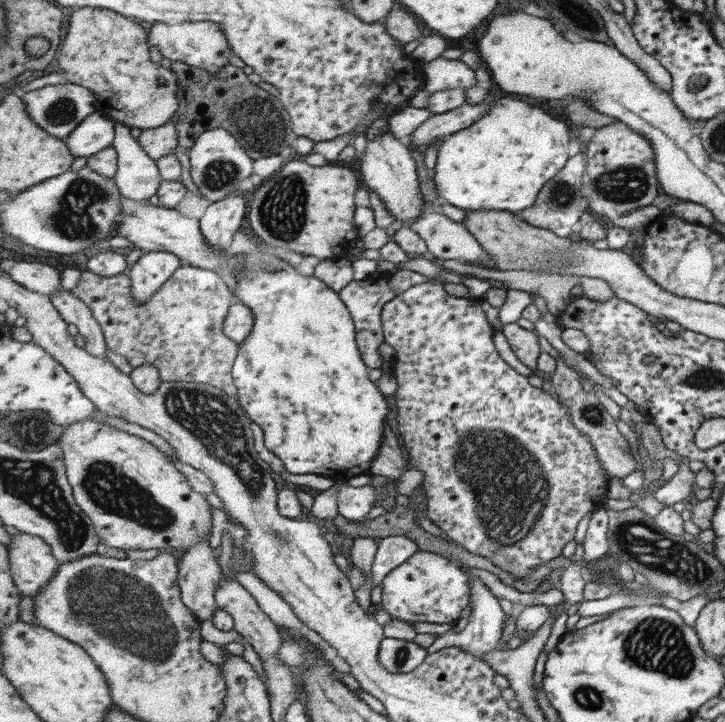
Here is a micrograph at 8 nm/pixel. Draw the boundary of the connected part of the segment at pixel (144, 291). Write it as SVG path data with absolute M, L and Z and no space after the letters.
M146 251L129 271L134 301L144 305L180 270L181 259L169 251Z

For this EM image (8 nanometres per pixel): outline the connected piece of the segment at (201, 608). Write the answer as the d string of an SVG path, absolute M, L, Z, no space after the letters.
M209 539L192 546L180 561L182 601L197 619L212 620L216 606L216 588L223 578L219 560L213 557Z

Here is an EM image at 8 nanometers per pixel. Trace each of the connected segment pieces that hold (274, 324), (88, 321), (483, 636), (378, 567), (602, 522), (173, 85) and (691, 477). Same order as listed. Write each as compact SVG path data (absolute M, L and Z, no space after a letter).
M255 244L250 251L240 252L239 259L245 266L243 276L234 288L235 296L240 302L246 304L253 311L255 320L251 334L240 343L240 349L232 368L234 381L238 386L238 397L240 403L245 407L251 421L260 424L266 434L266 445L271 452L274 452L284 463L285 468L293 474L320 474L333 481L353 478L357 474L369 473L371 463L378 455L384 439L385 424L389 416L389 408L393 405L392 398L383 395L377 388L377 383L369 380L369 368L361 356L360 347L357 346L357 329L353 315L350 313L340 293L327 286L327 283L316 276L303 276L299 270L293 268L287 260L275 256L269 248L261 248Z
M63 286L61 289L52 297L55 308L69 324L76 326L84 337L85 347L93 356L107 356L108 344L102 326L93 316L91 308L72 291L65 290Z
M465 572L470 578L472 599L470 607L471 613L468 616L468 625L459 634L455 634L449 630L436 638L436 641L428 647L429 654L443 650L448 647L459 647L466 653L477 657L481 660L486 660L486 657L499 650L501 638L503 638L503 620L505 620L505 612L499 604L499 597L485 584L485 581L477 575Z
M390 536L378 543L378 552L373 565L374 584L380 585L392 570L407 562L420 548L408 536Z
M605 508L596 510L592 514L582 546L583 558L586 561L597 560L605 556L610 549L608 541L608 526L610 516Z
M83 7L75 9L68 20L68 33L61 45L58 62L59 67L66 73L67 82L84 86L97 95L97 113L109 114L117 123L148 129L169 124L172 116L180 108L177 100L177 74L161 62L152 62L149 47L148 33L143 31L142 22L139 20L126 17L114 10Z
M680 456L680 461L681 464L678 466L677 472L653 493L653 496L664 505L683 502L683 499L687 499L695 486L695 474L687 468L687 458Z

